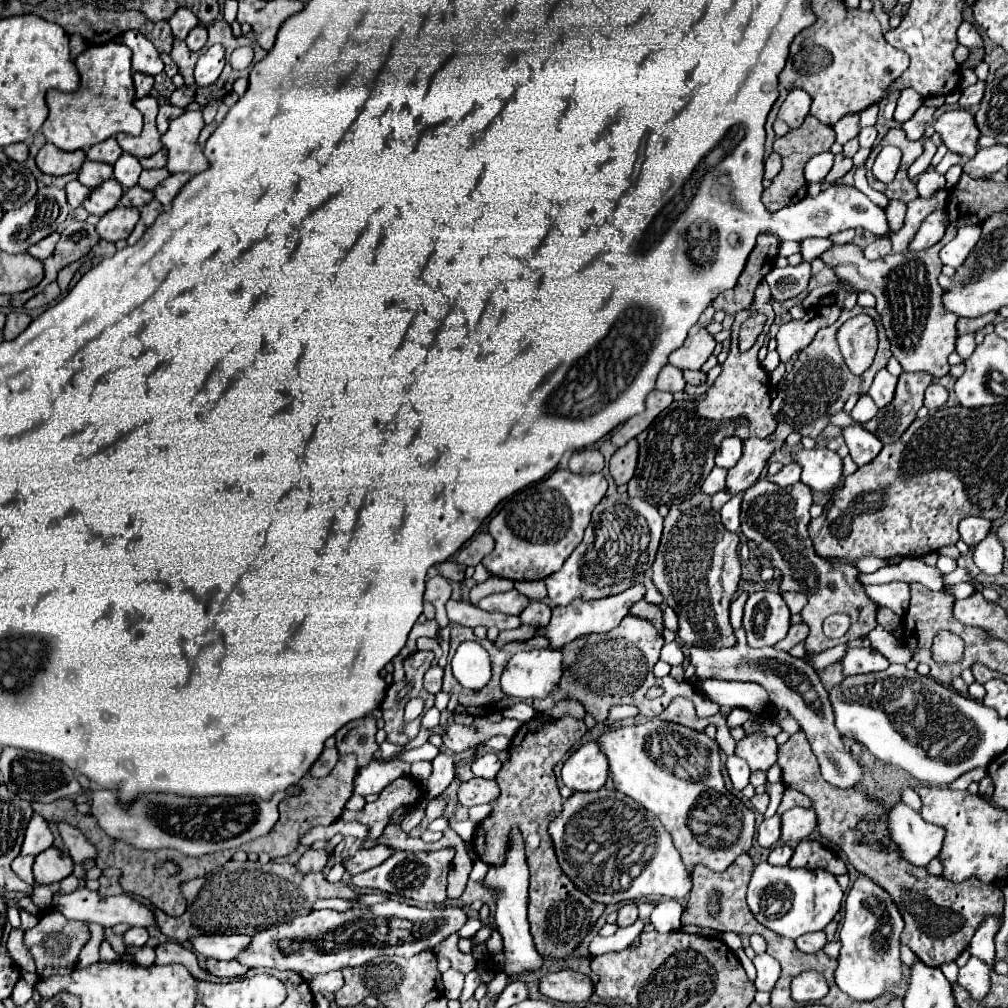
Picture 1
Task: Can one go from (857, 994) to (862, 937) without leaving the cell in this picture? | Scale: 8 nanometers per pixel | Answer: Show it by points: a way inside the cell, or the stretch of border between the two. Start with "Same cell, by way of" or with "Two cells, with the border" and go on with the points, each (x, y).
Same cell, by way of (861, 966)

